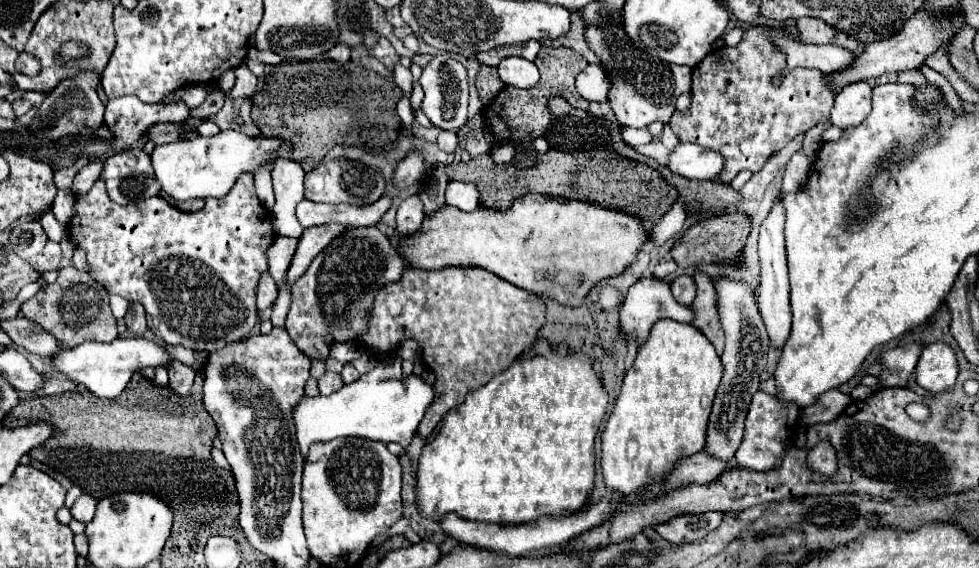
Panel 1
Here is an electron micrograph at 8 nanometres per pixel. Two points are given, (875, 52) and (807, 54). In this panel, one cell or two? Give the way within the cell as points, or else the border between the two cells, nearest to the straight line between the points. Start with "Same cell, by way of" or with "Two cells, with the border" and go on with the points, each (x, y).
Two cells, with the border (825, 74), (834, 74), (841, 72), (842, 70), (846, 70), (846, 68), (852, 64), (854, 58), (857, 57), (857, 53)

